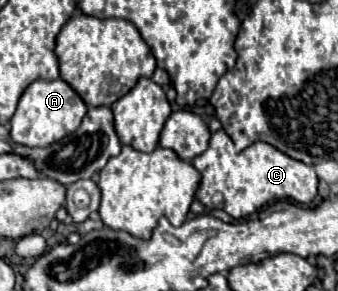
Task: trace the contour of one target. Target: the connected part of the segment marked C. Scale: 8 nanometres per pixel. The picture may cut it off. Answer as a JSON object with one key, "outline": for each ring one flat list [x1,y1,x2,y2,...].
{"outline":[[223,130,211,136,209,148,193,158,193,166,201,172,197,200,203,202,207,208,225,210,235,220,249,218,251,214,273,202,291,198,297,204,311,204,317,196,319,178,313,166,289,158,267,142,255,142,247,150,235,152,231,138,227,138]]}

